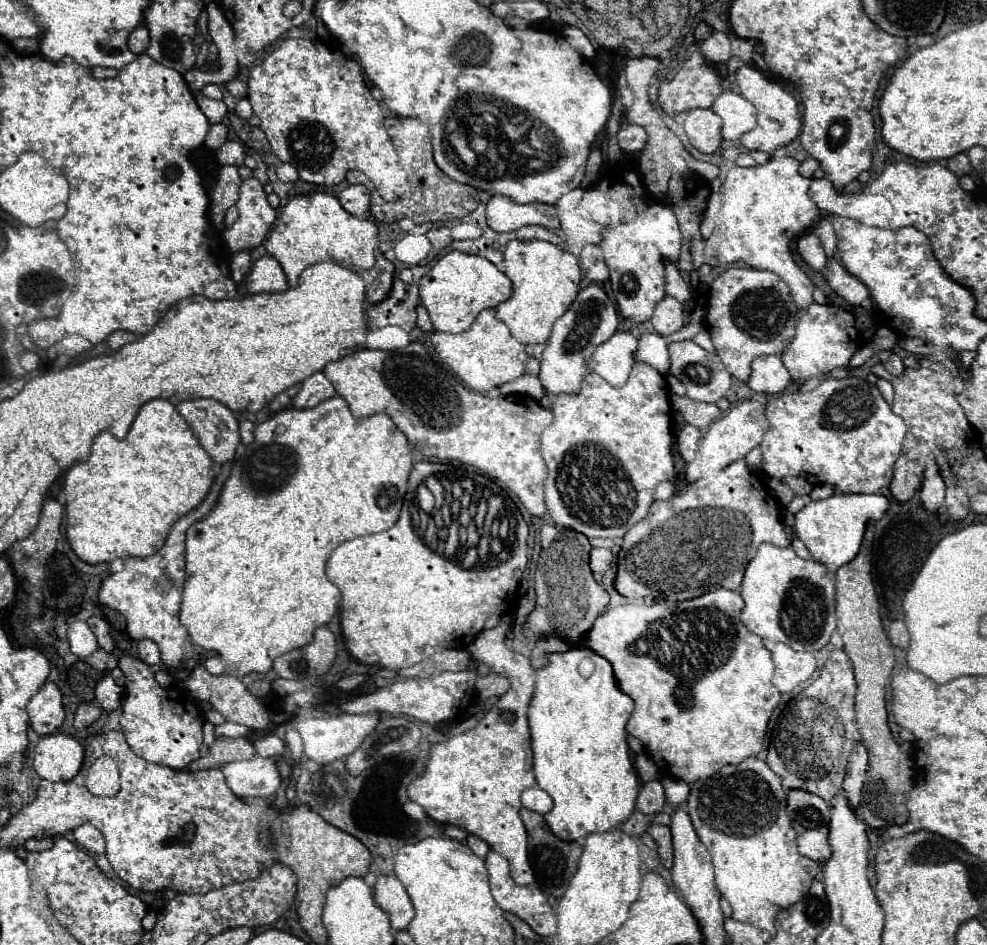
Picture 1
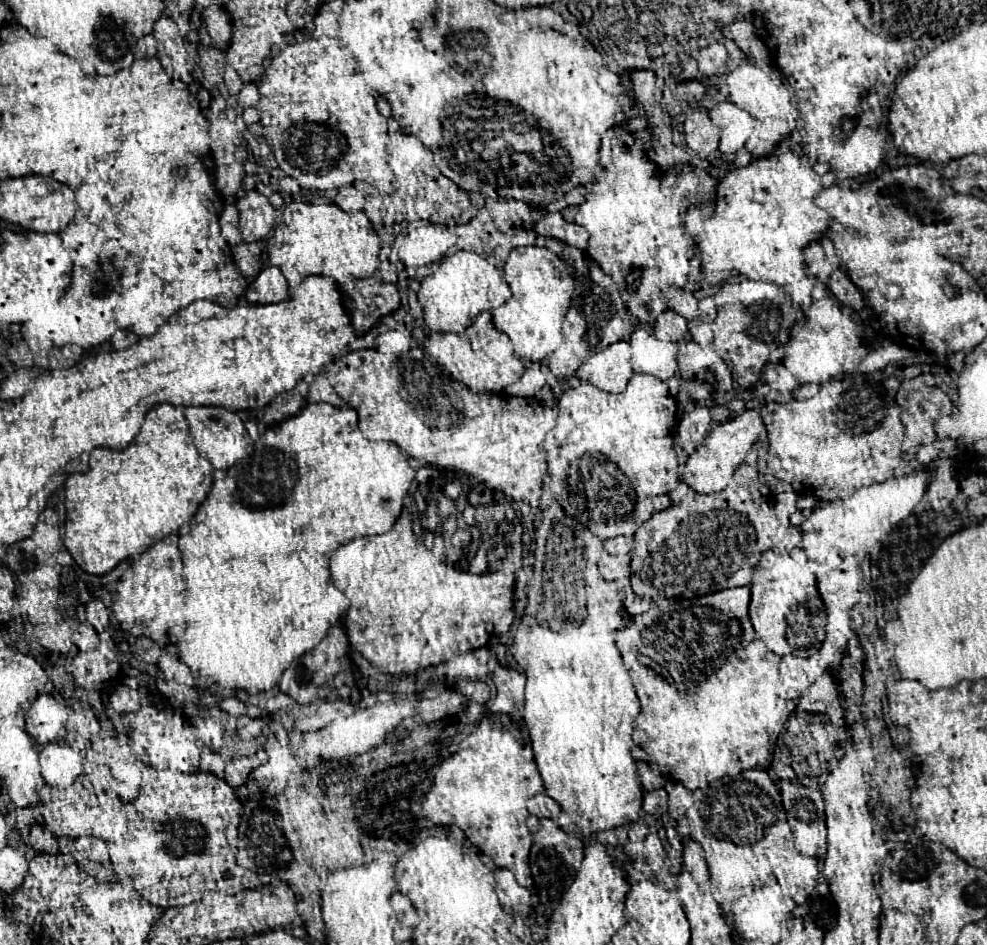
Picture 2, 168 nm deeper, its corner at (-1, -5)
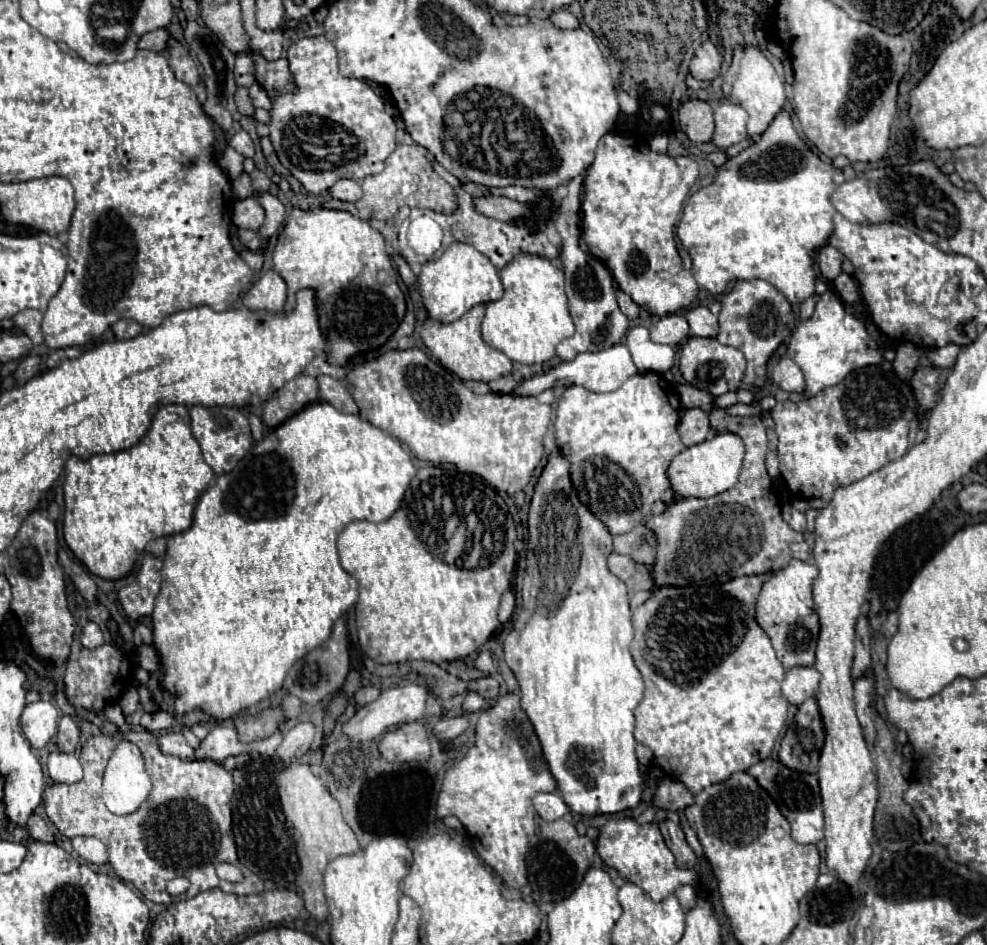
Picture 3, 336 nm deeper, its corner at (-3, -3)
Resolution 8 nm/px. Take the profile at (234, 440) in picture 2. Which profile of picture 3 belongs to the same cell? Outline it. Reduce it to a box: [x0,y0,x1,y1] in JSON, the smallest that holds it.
[189,405,253,475]

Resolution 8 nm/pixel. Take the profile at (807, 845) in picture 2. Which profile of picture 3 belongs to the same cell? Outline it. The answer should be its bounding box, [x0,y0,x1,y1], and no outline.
[749,759,823,845]

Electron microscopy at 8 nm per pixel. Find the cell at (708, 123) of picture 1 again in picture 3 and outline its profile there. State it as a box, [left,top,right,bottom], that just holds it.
[679,99,715,143]

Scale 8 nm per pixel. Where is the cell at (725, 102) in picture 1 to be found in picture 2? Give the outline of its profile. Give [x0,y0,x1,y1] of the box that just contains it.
[709,101,753,153]

